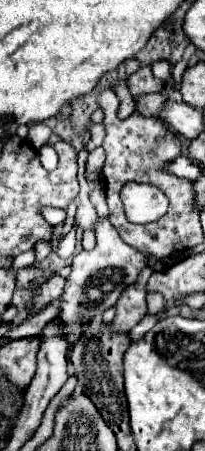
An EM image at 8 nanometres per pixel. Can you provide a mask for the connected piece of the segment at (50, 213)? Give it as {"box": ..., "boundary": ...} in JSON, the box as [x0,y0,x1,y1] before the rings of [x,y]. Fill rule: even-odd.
{"box":[40,208,66,226],"boundary":[[[42,208],[40,214],[44,216],[44,220],[50,224],[50,226],[58,226],[64,222],[66,218],[66,210],[60,210],[60,208]]]}

